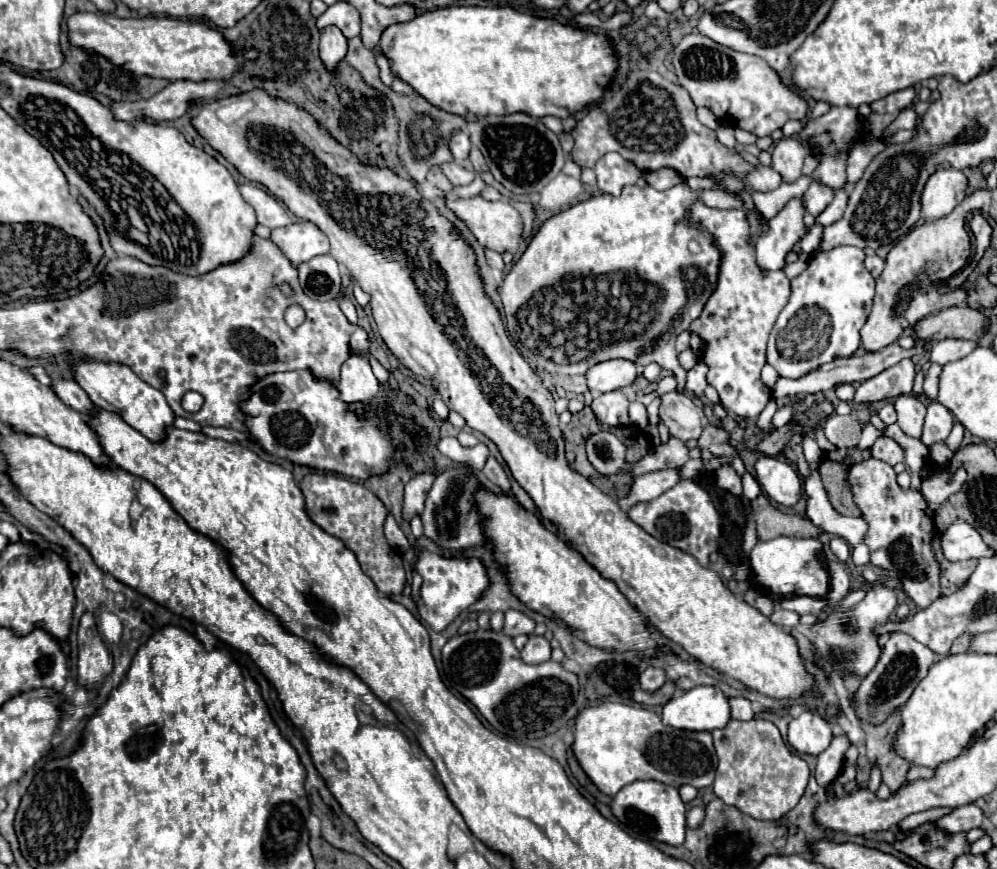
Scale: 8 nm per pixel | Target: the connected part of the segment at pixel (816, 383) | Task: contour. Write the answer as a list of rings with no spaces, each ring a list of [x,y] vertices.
[[[892,343],[892,345],[888,345],[888,347],[884,347],[882,351],[876,351],[876,353],[858,353],[858,355],[846,357],[846,359],[834,359],[832,363],[822,365],[820,369],[804,375],[802,379],[778,379],[776,385],[772,387],[772,395],[776,399],[784,399],[784,397],[798,395],[798,393],[820,393],[820,391],[828,391],[828,389],[834,389],[834,385],[842,385],[842,383],[862,383],[862,381],[866,381],[866,379],[882,373],[884,369],[896,365],[900,359],[922,355],[922,353],[926,353],[926,347],[922,347],[922,345],[914,345],[912,349],[902,349],[898,343]]]

